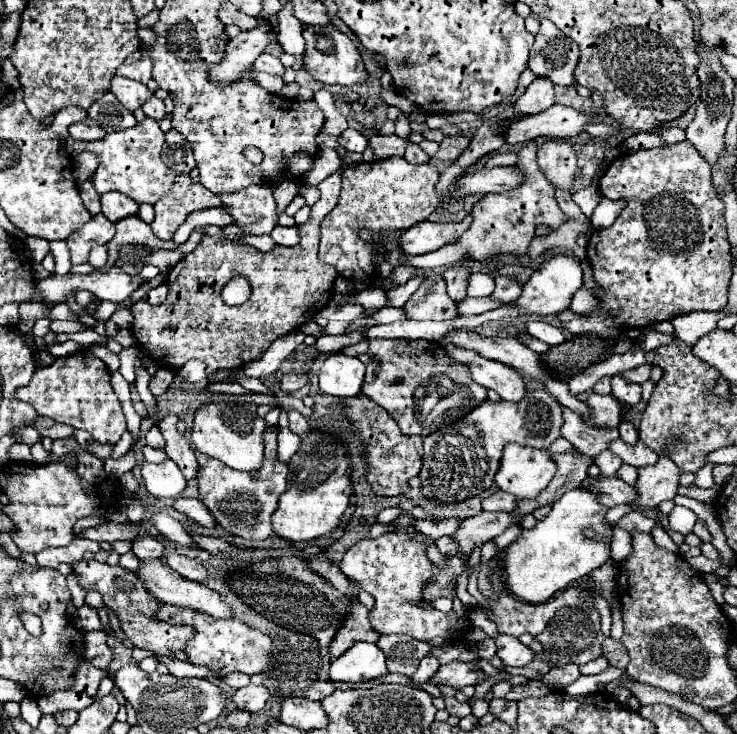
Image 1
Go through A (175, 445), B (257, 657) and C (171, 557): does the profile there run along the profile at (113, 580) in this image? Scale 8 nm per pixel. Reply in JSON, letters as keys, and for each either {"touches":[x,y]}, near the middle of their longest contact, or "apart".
{"A":"apart","B":{"touches":[175,625]},"C":"apart"}

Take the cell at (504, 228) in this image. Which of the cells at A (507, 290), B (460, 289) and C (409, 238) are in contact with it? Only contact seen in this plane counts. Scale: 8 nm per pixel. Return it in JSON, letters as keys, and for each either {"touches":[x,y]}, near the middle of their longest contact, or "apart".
{"A":"apart","B":{"touches":[452,264]},"C":{"touches":[427,252]}}

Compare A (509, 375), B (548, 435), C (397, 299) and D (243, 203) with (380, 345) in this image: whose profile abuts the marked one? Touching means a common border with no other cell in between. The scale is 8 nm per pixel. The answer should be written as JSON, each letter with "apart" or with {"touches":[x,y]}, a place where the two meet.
{"A":{"touches":[465,367]},"B":{"touches":[455,420]},"C":"apart","D":"apart"}

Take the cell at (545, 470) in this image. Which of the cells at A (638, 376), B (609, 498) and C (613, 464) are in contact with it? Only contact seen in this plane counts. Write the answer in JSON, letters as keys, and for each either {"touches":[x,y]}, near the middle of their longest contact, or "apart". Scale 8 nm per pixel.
{"A":"apart","B":"apart","C":"apart"}

